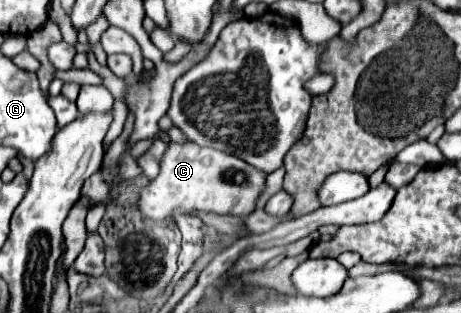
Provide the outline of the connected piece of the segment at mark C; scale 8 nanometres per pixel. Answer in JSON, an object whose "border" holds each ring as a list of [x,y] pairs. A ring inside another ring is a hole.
{"border":[[[190,139],[184,143],[170,141],[162,157],[158,177],[140,191],[138,209],[152,221],[164,221],[174,217],[178,211],[184,215],[194,211],[218,215],[250,215],[254,211],[258,193],[264,189],[264,179],[266,173],[254,169],[234,155],[194,145]],[[238,173],[242,173],[242,177],[238,177]]]}

